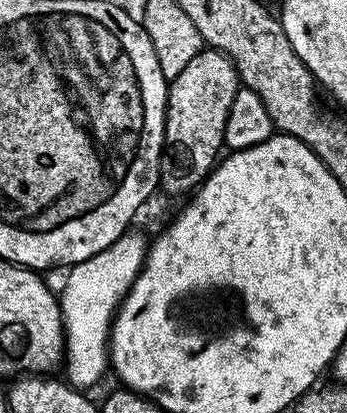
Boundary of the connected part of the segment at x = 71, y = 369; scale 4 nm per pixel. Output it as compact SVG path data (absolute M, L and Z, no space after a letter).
M128 229L121 238L113 241L113 245L109 245L109 249L74 264L66 272L67 284L58 300L59 308L63 311L65 368L67 367L65 379L76 389L88 389L109 371L111 322L147 258L148 236L135 230Z

